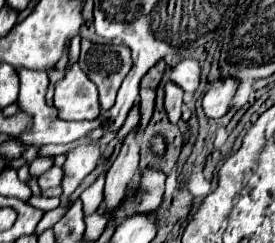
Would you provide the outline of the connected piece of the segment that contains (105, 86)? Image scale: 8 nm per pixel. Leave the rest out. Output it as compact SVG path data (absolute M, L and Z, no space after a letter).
M82 40L78 60L86 76L98 86L102 110L110 110L116 102L118 88L126 74L132 70L132 54L124 44L94 44Z

